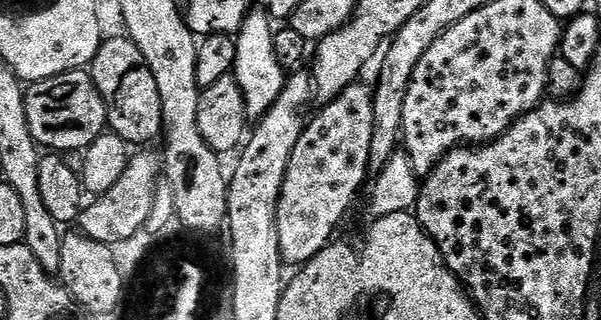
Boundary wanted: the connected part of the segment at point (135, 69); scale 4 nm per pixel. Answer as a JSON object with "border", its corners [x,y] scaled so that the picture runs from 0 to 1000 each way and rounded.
{"border":[[[205,109],[183,125],[170,122],[165,156],[158,169],[151,203],[151,234],[171,319],[176,325],[176,369],[180,397],[198,431],[205,431],[216,456],[248,456],[255,434],[270,422],[268,322],[265,319],[265,266],[258,259],[258,231],[251,231],[251,206],[245,206],[245,181],[216,125],[213,109]]]}

